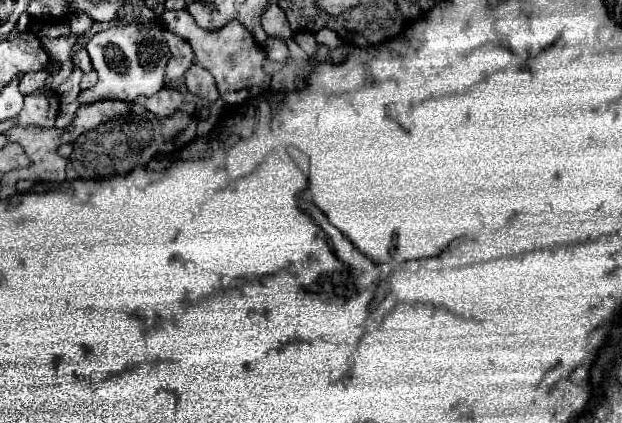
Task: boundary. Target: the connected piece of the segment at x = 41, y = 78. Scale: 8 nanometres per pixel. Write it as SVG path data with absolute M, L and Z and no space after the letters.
M42 69L42 71L38 71L38 73L26 73L26 75L22 75L20 91L22 91L24 95L30 95L30 91L42 89L46 77L48 77L48 71L46 71L46 69Z

